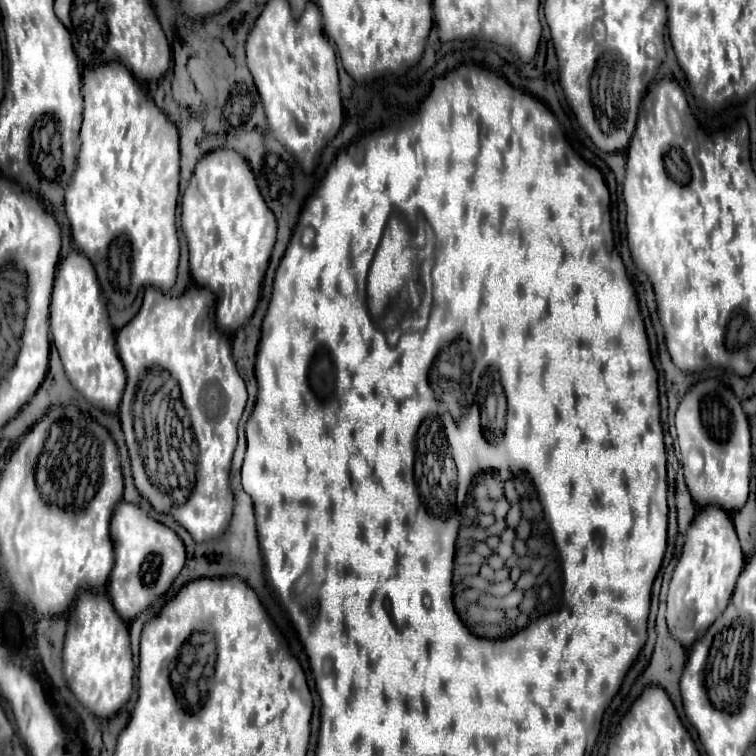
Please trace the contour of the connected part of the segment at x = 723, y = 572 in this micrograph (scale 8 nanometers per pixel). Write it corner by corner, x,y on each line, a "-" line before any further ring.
717,506
703,508
685,534
683,554
673,570
667,592
667,628
683,648
689,650
725,612
743,566
745,556
729,514

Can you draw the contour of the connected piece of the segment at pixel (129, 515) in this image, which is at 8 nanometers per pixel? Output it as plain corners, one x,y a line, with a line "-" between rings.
127,502
115,508
111,518
111,540
115,548
115,566
109,578
109,598
119,616
131,622
169,590
185,564
185,546
171,528
155,522
141,508

